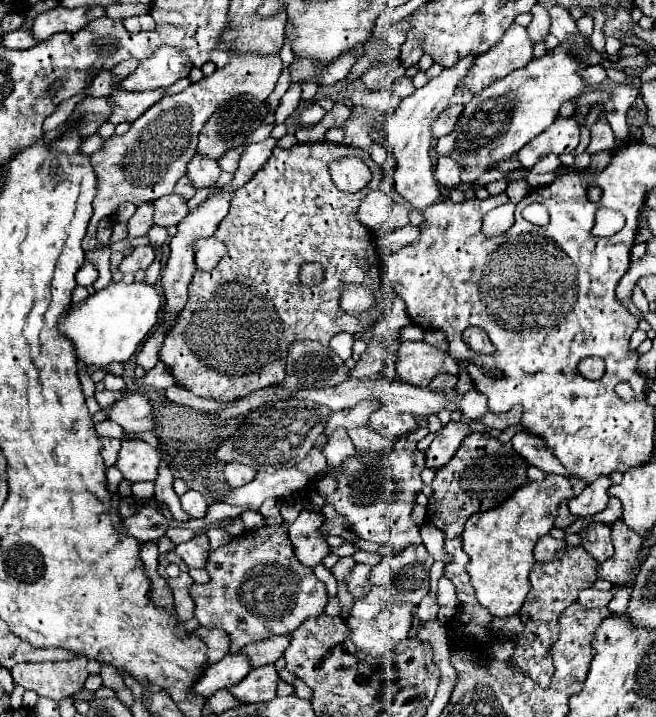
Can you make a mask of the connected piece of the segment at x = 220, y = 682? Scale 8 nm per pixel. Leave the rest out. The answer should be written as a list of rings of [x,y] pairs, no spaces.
[[[242,652],[230,656],[226,654],[220,662],[208,666],[204,674],[194,682],[192,694],[198,694],[202,698],[210,698],[220,688],[230,688],[236,682],[244,680],[246,674],[252,670],[250,658]]]

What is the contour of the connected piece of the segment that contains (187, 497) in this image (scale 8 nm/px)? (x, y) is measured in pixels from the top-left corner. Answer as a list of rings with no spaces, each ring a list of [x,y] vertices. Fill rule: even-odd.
[[[190,490],[190,492],[186,492],[184,496],[180,496],[180,502],[182,502],[182,508],[184,508],[188,514],[192,514],[194,518],[202,518],[202,516],[206,514],[208,504],[206,504],[206,498],[204,498],[202,492]]]

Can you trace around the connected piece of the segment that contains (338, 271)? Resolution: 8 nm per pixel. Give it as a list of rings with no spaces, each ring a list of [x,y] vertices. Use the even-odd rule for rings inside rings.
[[[314,142],[294,144],[292,148],[276,146],[272,150],[272,156],[258,170],[258,174],[254,174],[250,182],[236,190],[230,212],[214,232],[216,238],[222,238],[228,244],[226,258],[222,258],[222,262],[218,262],[218,266],[214,266],[214,270],[210,272],[194,272],[194,278],[188,286],[188,302],[178,314],[176,326],[164,338],[160,362],[166,364],[178,386],[188,388],[202,398],[230,402],[254,390],[284,382],[290,342],[314,340],[326,346],[330,338],[338,332],[364,332],[376,322],[376,318],[388,306],[382,304],[382,298],[376,298],[380,300],[380,306],[374,306],[374,310],[368,310],[360,316],[344,314],[340,310],[338,298],[344,282],[362,282],[374,288],[376,296],[382,296],[380,286],[384,272],[376,254],[376,246],[370,230],[362,226],[356,218],[360,200],[370,190],[378,188],[382,176],[384,170],[370,158],[370,154],[352,146]],[[344,156],[360,158],[372,172],[372,180],[368,182],[368,186],[354,194],[338,190],[328,172],[328,164]],[[310,262],[318,262],[324,268],[324,280],[312,288],[300,282],[300,268]]]

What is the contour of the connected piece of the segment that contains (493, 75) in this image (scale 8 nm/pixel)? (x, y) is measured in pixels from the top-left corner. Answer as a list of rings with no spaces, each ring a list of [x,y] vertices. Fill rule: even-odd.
[[[520,24],[510,26],[506,34],[502,36],[502,42],[498,46],[490,48],[486,54],[480,54],[470,68],[468,76],[462,80],[462,86],[458,90],[468,88],[474,94],[480,94],[490,82],[496,82],[510,74],[512,70],[518,70],[526,66],[532,60],[534,42],[528,36],[528,30]]]

